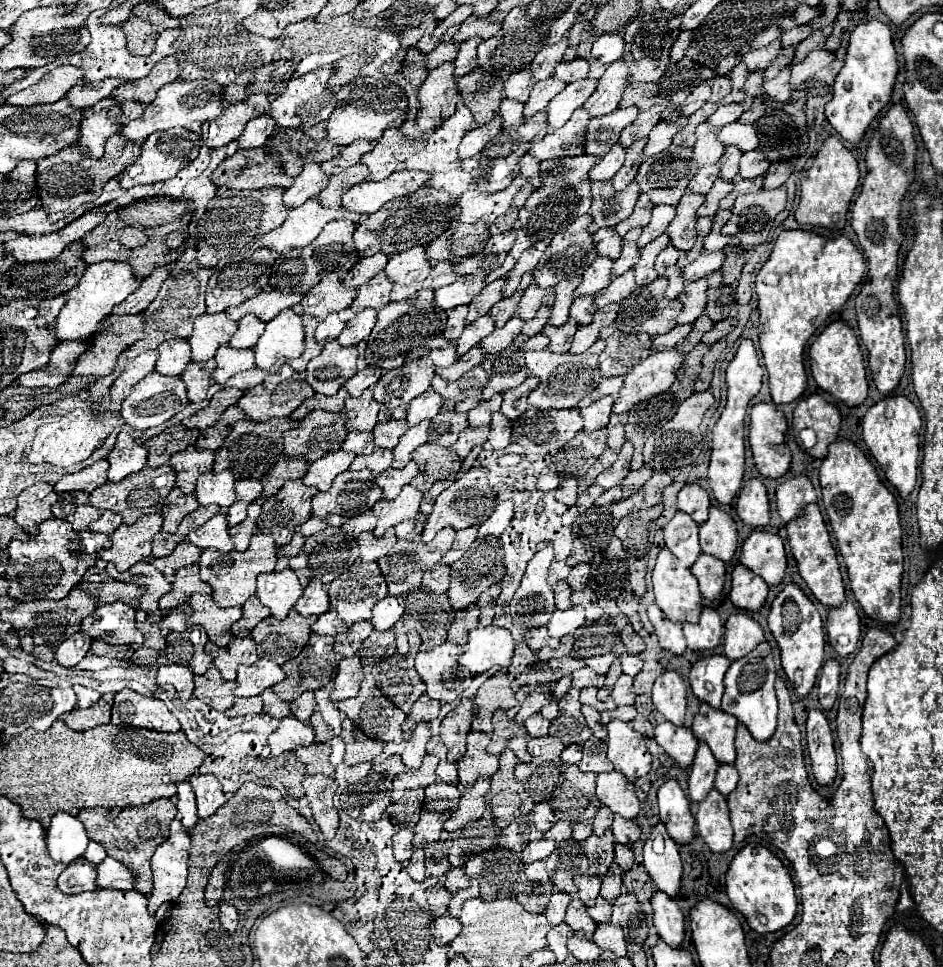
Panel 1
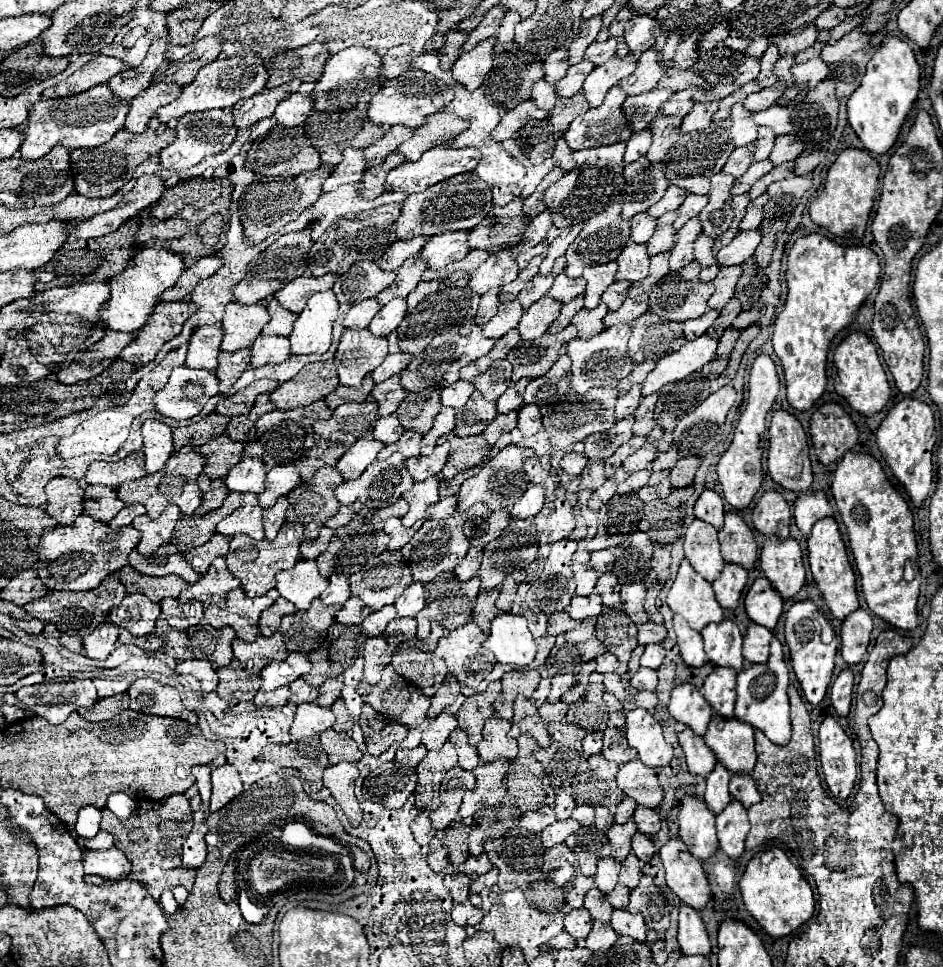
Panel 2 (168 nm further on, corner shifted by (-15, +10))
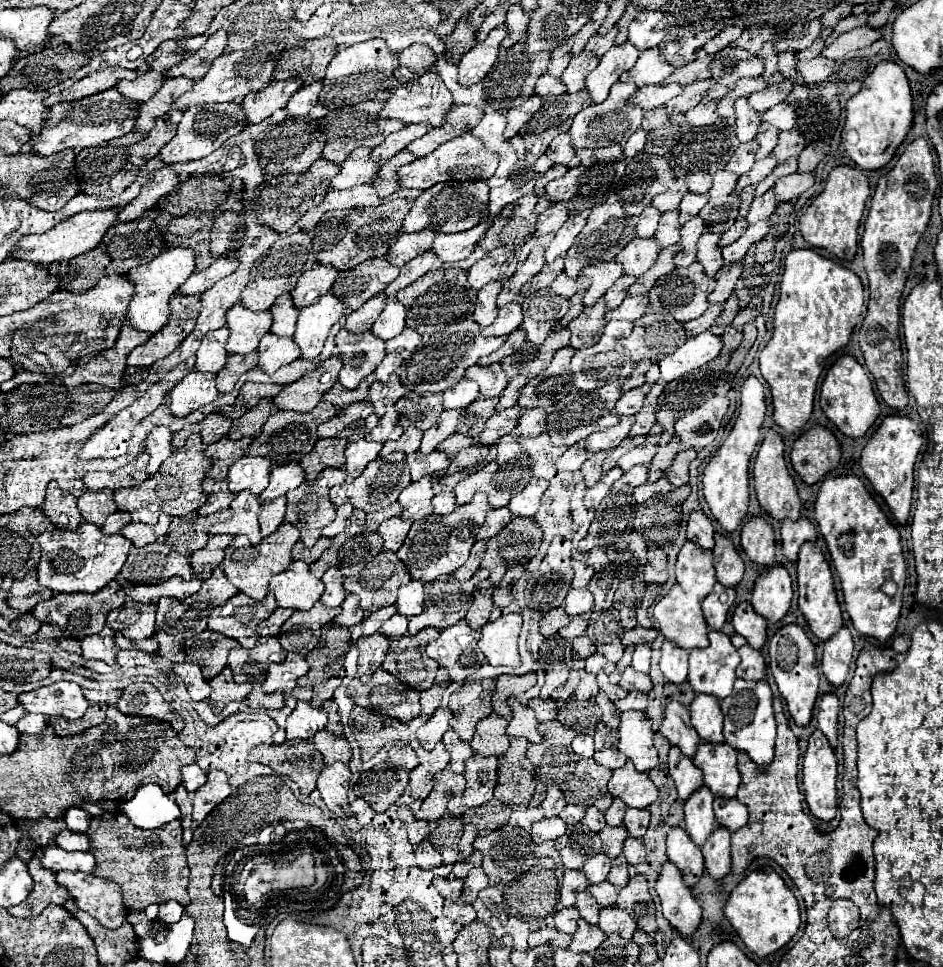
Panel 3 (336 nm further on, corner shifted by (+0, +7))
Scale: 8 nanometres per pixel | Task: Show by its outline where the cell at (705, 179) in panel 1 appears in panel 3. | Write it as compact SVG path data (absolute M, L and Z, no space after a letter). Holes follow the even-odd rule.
M751 140L747 144L741 144L735 150L735 154L729 160L729 164L725 166L725 170L733 172L733 174L739 174L739 176L745 174L745 172L749 172L751 166L755 164L755 152L757 152L757 148L759 148L759 142L757 140Z

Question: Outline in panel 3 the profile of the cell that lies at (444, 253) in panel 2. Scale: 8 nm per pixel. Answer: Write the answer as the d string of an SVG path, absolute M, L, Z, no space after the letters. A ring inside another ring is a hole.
M485 220L485 222L477 224L473 230L465 230L461 234L437 234L431 250L443 262L463 260L463 258L467 258L473 252L473 248L487 234L491 224L493 224L493 220Z

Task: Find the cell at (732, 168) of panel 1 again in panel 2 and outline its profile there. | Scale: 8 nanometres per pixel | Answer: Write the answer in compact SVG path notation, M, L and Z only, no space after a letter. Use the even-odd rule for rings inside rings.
M760 127L758 129L758 139L756 139L756 149L754 149L754 161L762 161L768 159L770 151L772 151L772 143L774 143L774 133L768 127Z

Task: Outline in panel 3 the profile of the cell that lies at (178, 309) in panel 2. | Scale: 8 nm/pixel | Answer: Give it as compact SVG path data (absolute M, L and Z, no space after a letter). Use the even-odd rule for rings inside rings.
M177 296L171 302L171 318L149 342L137 346L133 354L129 354L131 366L151 368L153 362L169 356L195 328L197 316L201 312L199 296Z

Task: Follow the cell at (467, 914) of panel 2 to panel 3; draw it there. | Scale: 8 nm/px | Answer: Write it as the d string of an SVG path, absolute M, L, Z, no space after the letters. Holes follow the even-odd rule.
M447 902L445 904L445 916L459 922L459 924L471 924L477 918L477 912L471 904L461 904L461 902Z

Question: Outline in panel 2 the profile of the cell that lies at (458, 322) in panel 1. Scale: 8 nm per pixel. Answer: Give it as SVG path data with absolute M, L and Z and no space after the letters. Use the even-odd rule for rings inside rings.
M492 289L488 293L482 295L480 299L480 307L478 307L478 313L474 317L474 323L476 325L484 325L494 313L496 313L496 307L498 307L498 289Z

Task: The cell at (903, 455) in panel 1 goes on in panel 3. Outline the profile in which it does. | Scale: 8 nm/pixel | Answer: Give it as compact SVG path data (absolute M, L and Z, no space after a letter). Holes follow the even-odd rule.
M887 416L861 454L861 470L873 490L883 496L897 524L905 524L913 498L913 466L923 444L921 428L909 416Z

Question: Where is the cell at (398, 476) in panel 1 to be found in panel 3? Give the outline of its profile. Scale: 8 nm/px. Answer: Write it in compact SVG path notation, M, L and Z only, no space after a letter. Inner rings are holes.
M413 452L413 454L407 454L407 464L411 468L411 478L413 480L419 480L427 474L435 474L435 472L441 472L441 470L447 470L449 468L449 458L445 452L431 452L431 454L423 454L423 452Z

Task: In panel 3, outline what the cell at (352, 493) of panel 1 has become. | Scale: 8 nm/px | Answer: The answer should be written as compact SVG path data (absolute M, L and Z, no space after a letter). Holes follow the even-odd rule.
M377 458L373 460L361 476L357 478L347 478L347 482L343 486L337 486L331 490L331 502L333 504L345 504L351 502L355 508L361 508L365 512L373 512L373 510L381 510L385 506L391 504L391 496L393 502L399 498L401 490L407 488L411 484L411 474L405 462L391 462L387 458Z

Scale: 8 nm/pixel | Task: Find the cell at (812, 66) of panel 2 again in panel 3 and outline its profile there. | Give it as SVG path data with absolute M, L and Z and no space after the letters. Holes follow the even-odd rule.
M817 56L807 62L797 62L797 72L805 80L805 84L817 84L827 80L833 74L833 66L835 66L835 60Z

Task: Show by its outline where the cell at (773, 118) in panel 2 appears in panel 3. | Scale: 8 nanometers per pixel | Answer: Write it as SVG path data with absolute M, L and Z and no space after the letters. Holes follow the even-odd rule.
M777 104L763 114L763 122L777 126L779 130L793 130L797 124L797 112L793 104Z

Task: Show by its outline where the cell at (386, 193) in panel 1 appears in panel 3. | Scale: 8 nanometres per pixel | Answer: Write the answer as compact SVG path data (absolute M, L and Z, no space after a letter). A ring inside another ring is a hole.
M461 134L457 138L451 138L449 142L441 144L435 152L429 156L417 158L415 162L407 164L401 168L397 176L401 176L401 188L417 188L417 190L427 190L439 182L447 180L487 180L495 174L499 166L499 154L491 152L485 148L483 140L469 134Z

